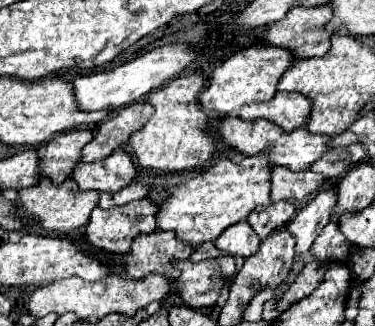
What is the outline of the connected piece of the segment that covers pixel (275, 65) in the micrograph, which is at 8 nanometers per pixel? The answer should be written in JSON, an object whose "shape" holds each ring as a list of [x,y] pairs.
{"shape":[[[268,44],[238,50],[232,58],[224,60],[220,66],[214,68],[210,86],[200,94],[200,104],[206,110],[214,110],[224,116],[236,116],[240,106],[244,104],[270,100],[276,94],[278,78],[284,74],[284,70],[290,66],[292,60],[294,56],[288,50],[278,46],[268,46]]]}

